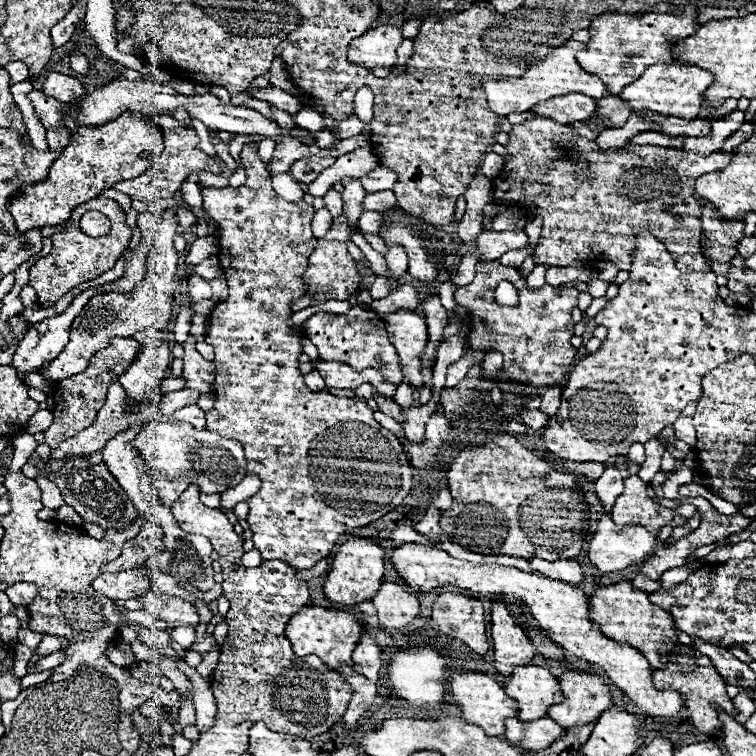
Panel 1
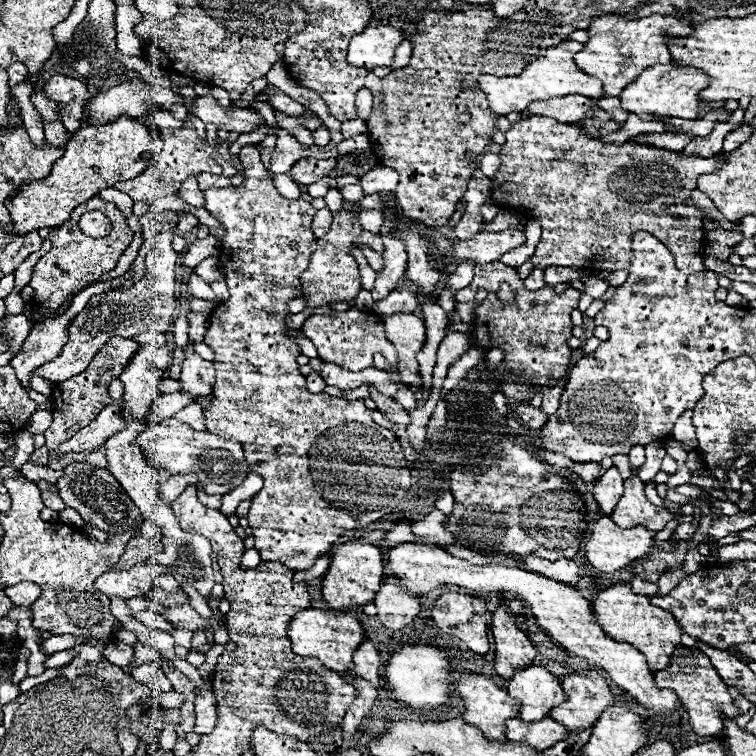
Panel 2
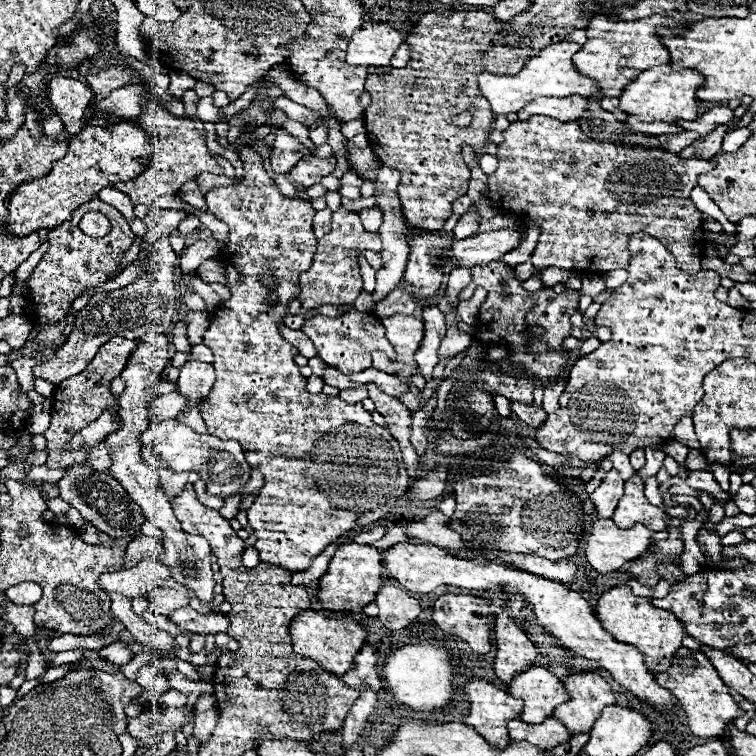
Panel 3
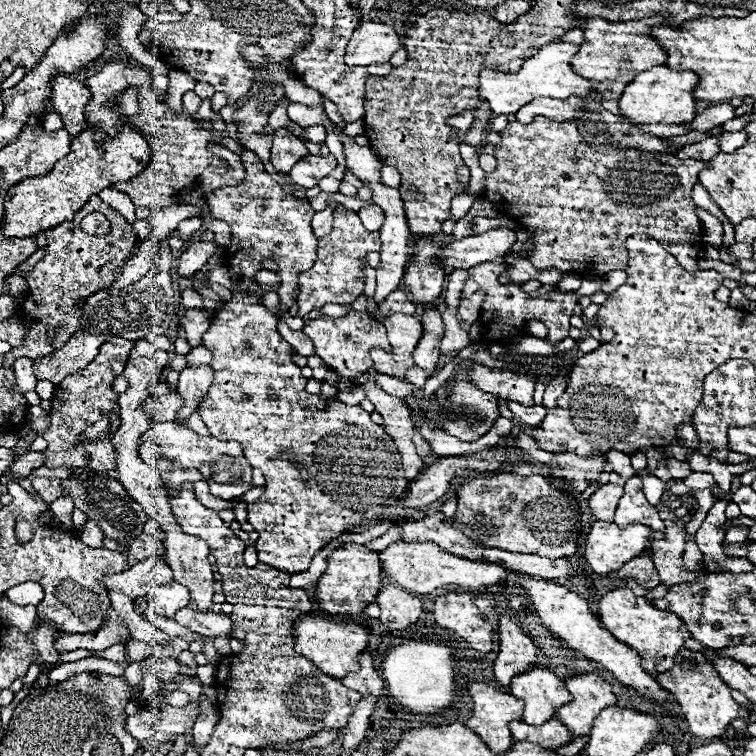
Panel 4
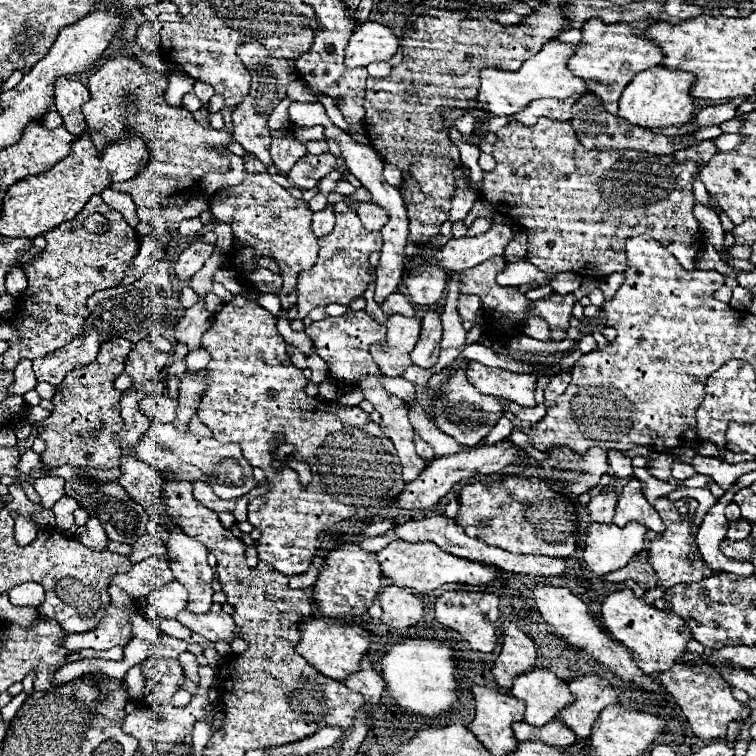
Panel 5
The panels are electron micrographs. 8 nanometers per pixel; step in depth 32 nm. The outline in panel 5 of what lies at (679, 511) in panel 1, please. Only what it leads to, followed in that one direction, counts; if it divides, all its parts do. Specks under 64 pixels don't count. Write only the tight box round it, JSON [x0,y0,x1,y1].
[614,478,664,532]

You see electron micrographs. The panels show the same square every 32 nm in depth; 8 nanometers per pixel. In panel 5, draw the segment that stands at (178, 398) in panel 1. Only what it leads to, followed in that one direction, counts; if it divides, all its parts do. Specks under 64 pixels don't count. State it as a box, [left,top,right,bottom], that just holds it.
[140,394,178,422]

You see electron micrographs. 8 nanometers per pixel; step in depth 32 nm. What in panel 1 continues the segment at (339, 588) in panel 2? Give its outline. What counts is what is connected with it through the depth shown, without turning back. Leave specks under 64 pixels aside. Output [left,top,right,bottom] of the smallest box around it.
[324,538,386,606]

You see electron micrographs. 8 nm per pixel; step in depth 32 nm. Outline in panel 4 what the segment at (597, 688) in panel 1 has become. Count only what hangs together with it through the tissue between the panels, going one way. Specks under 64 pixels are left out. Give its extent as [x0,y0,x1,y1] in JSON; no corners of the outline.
[554,674,616,736]

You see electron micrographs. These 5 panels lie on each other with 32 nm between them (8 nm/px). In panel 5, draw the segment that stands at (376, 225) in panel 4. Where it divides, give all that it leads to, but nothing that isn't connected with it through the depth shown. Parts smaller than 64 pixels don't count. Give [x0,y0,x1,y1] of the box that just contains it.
[356,202,388,230]

